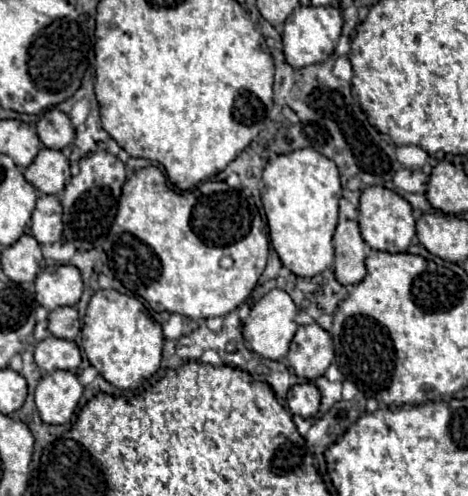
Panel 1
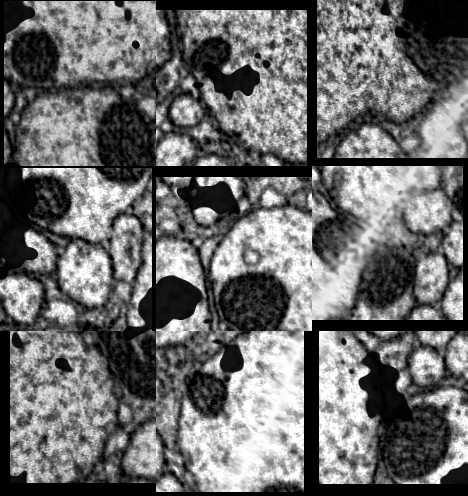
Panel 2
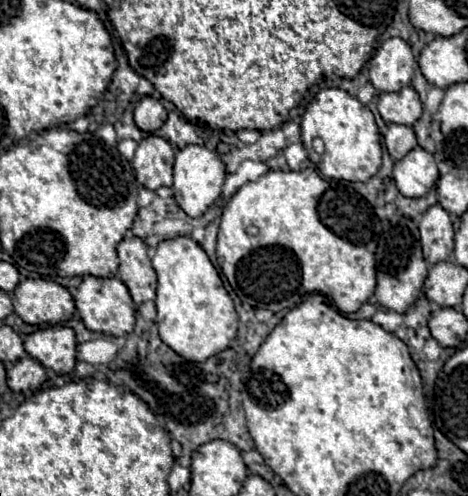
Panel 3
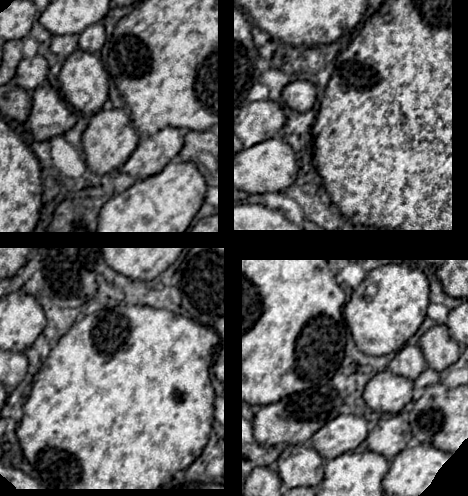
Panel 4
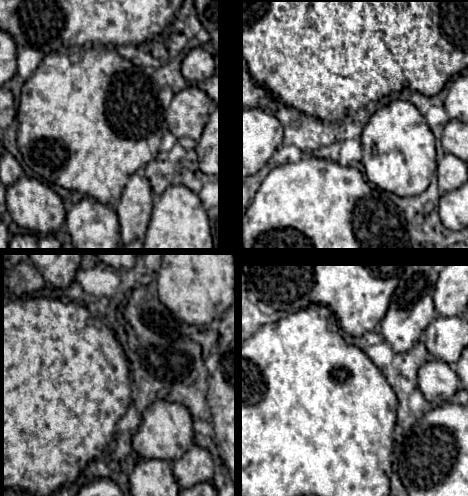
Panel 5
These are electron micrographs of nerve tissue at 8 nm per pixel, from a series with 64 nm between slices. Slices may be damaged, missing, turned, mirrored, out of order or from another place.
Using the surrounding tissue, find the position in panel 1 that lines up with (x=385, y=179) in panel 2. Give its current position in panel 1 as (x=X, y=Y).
(x=101, y=334)

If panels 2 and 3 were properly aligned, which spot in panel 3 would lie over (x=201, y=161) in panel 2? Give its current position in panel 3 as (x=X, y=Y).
(x=181, y=155)

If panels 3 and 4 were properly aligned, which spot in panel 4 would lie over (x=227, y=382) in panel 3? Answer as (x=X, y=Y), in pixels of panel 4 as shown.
(x=100, y=292)

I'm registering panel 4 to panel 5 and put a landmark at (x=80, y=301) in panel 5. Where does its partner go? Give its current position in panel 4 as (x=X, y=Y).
(x=38, y=162)

